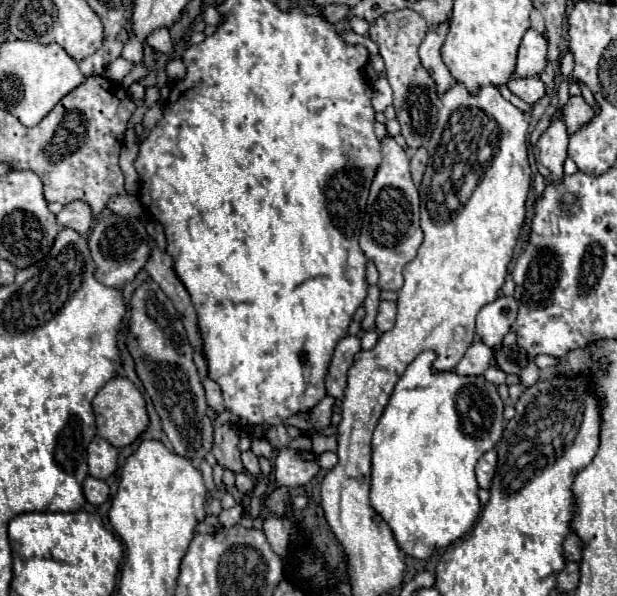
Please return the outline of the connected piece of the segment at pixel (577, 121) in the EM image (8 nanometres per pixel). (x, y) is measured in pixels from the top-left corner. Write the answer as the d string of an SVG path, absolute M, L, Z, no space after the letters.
M570 97L564 107L564 125L568 135L574 135L580 127L588 125L594 117L594 111L590 105L584 103L582 97Z

